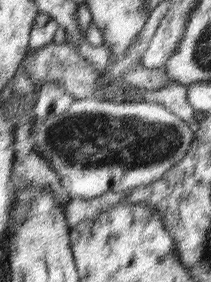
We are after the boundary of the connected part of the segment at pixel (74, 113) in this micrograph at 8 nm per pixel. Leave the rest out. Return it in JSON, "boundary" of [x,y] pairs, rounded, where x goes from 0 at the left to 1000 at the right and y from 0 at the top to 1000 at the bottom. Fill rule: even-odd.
{"boundary":[[[455,344],[355,355],[313,397],[275,411],[223,411],[218,426],[161,429],[142,489],[161,496],[171,539],[209,553],[237,596],[294,624],[294,652],[322,660],[346,702],[427,709],[512,677],[578,684],[664,656],[701,656],[844,582],[919,489],[891,433],[791,387],[773,369],[673,355],[512,358]]]}

